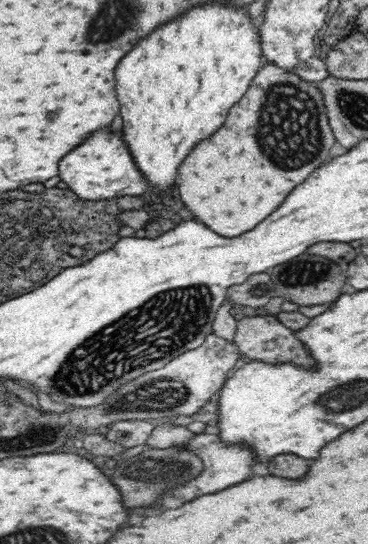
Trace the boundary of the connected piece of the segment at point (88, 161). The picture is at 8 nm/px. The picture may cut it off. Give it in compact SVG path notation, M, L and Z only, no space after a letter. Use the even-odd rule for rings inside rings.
M94 131L78 149L72 149L60 161L60 179L76 196L90 201L107 200L118 196L151 197L144 174L140 172L120 131Z

